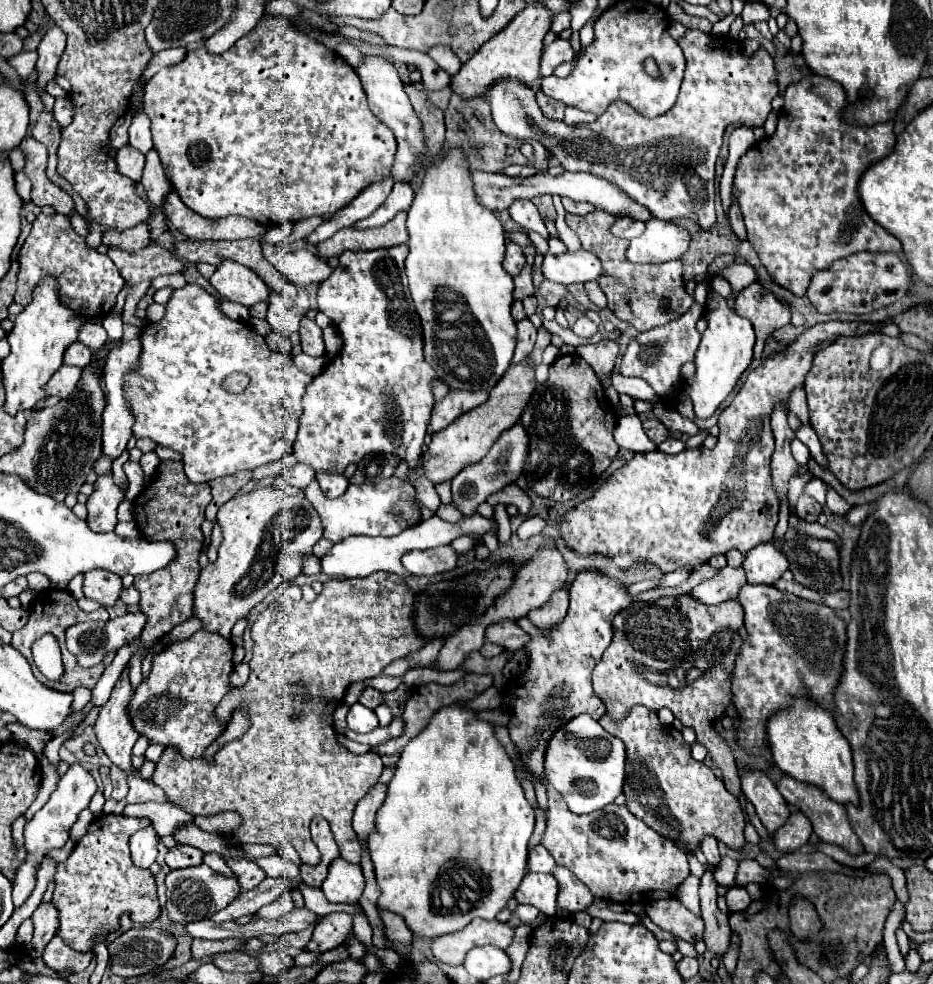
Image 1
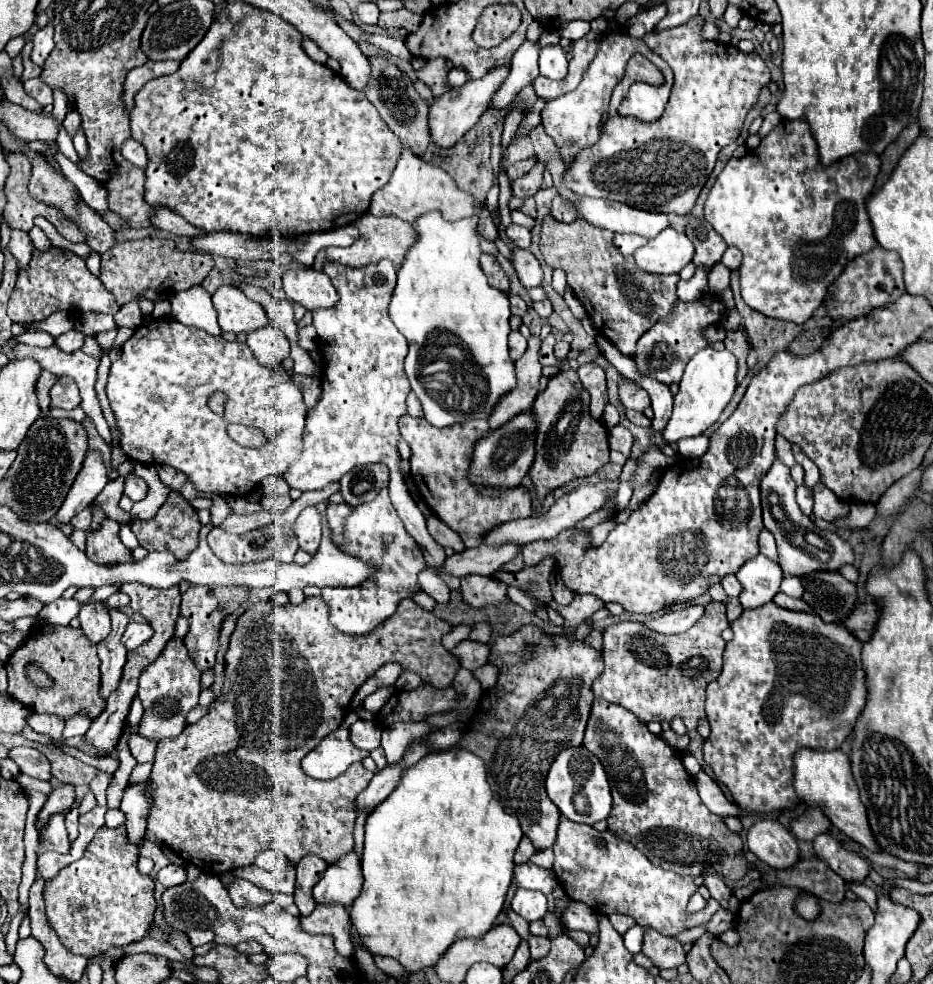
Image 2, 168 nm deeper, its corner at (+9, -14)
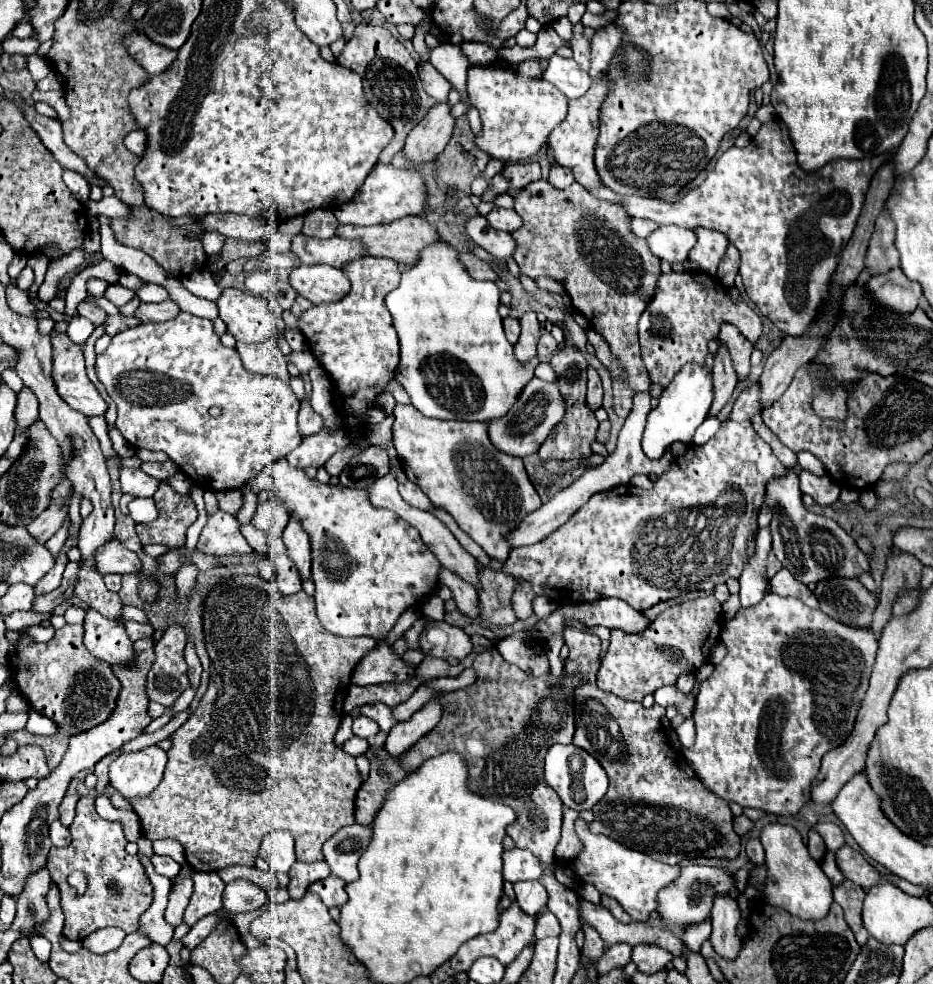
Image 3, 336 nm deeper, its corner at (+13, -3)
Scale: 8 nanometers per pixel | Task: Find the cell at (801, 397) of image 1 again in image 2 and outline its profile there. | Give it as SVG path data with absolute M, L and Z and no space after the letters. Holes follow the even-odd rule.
M793 444L793 454L795 454L797 464L801 464L803 470L805 470L805 486L813 488L817 484L817 480L819 480L819 468L805 456L805 452L797 444Z

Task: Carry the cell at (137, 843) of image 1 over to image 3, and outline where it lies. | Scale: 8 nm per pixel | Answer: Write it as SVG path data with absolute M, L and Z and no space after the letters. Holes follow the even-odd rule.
M157 745L145 747L141 751L121 753L111 763L111 785L121 791L123 797L135 799L145 797L157 787L163 777L163 769L167 763L167 753Z

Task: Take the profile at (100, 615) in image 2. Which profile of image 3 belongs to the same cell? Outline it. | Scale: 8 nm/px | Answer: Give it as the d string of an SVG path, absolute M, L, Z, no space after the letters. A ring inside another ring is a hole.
M89 609L85 617L85 647L97 657L109 663L111 667L133 667L135 665L135 651L133 651L133 641L127 637L125 627L119 621L105 619L99 611Z

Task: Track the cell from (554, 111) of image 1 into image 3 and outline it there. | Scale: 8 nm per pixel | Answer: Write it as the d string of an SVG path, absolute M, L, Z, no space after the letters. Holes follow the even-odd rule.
M501 173L499 175L495 175L491 181L489 181L489 185L487 185L487 191L481 195L481 201L493 201L499 193L505 193L509 189L509 185L507 185L507 181L501 177Z

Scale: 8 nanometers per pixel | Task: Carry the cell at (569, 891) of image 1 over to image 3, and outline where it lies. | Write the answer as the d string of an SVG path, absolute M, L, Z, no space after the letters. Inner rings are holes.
M589 901L581 903L581 913L599 931L605 947L611 947L615 943L627 943L631 947L635 947L637 943L649 943L649 945L665 947L667 951L671 951L673 957L681 957L687 961L689 949L687 949L685 941L675 933L663 931L657 925L651 925L649 921L621 923L611 915L611 911L607 907L593 905Z

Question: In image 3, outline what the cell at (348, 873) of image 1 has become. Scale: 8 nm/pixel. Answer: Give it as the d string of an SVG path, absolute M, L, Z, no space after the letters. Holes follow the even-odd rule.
M353 823L337 831L323 847L325 861L331 867L331 873L341 877L345 883L351 883L359 877L357 861L363 855L365 847L371 843L371 825Z

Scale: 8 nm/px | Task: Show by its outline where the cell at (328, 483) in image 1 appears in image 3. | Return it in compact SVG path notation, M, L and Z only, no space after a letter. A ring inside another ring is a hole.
M291 519L289 525L283 531L283 543L287 547L287 557L295 563L301 581L309 579L311 575L311 549L309 549L309 537L301 529L299 519Z

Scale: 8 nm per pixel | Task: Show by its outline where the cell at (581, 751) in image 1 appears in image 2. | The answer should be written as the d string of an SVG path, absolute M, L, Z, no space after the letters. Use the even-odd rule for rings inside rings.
M571 746L565 748L551 764L547 778L545 778L545 790L551 802L559 808L561 816L579 822L579 824L595 824L599 820L605 820L611 810L611 788L605 774L605 768L597 760L595 754L589 754L585 746Z

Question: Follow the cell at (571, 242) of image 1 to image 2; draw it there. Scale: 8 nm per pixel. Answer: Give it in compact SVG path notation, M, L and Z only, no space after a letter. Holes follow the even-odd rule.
M568 285L566 286L564 300L576 319L581 321L587 317L585 307L583 306L582 302L575 297L572 289Z

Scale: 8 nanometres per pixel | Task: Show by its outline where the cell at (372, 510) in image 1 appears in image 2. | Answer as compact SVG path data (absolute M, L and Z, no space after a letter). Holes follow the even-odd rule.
M329 504L327 506L327 522L329 522L329 534L331 534L331 542L339 548L343 542L343 528L345 528L345 520L347 516L353 512L351 506L343 504Z

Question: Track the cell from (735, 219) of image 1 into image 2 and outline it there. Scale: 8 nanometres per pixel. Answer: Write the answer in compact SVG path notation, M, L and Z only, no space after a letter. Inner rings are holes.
M729 246L721 258L721 262L729 268L729 270L737 270L741 264L741 252L735 246Z

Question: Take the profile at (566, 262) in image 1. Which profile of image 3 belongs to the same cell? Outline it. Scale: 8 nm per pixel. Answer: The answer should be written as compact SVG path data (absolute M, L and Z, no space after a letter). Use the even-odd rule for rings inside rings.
M471 217L465 221L465 231L467 235L485 251L489 251L497 259L507 259L515 251L515 239L505 233L489 227L489 221L485 217Z

